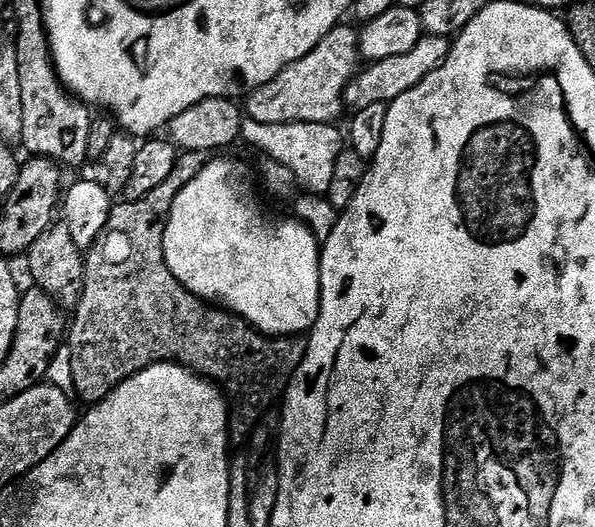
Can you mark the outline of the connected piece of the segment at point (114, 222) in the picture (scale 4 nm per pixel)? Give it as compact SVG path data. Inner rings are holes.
M182 151L175 170L167 182L163 182L163 186L151 190L151 194L126 199L126 204L118 203L114 207L103 239L87 256L85 286L75 308L77 317L73 316L71 320L67 350L71 354L73 392L78 401L86 400L86 405L101 403L125 380L130 380L135 374L155 364L183 364L218 385L226 384L237 395L241 403L237 408L237 432L245 438L258 423L257 415L265 408L269 383L273 380L273 368L277 368L277 376L282 382L288 381L296 373L298 364L305 363L307 344L301 338L281 338L274 343L270 337L258 332L249 321L228 310L218 310L212 303L188 292L171 274L165 257L165 225L169 223L175 198L183 186L187 186L187 182L191 182L191 178L195 178L199 170L205 168L206 163L206 153Z

